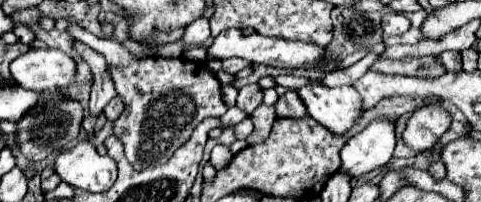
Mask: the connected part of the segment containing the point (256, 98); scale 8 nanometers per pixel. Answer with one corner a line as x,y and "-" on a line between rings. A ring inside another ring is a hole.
251,83
239,89
239,97
237,97
237,107
241,107
247,113
253,113
253,109
257,105
263,103
263,89
259,87
259,83

